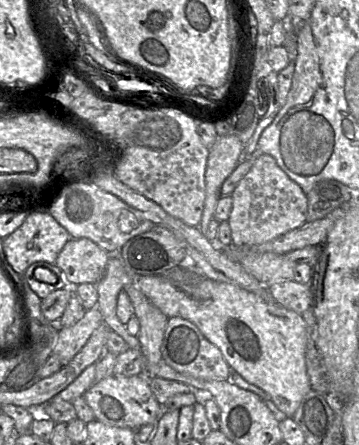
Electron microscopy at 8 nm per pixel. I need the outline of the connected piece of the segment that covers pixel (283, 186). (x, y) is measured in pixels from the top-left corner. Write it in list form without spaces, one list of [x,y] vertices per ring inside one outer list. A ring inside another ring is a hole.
[[[268,154],[255,156],[249,172],[231,194],[232,209],[228,218],[234,246],[259,245],[302,226],[306,222],[307,197],[302,188]]]

